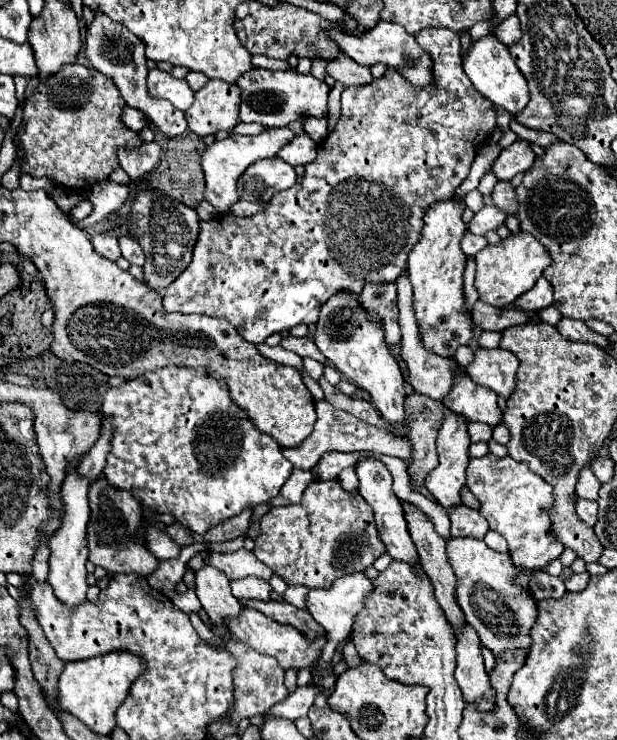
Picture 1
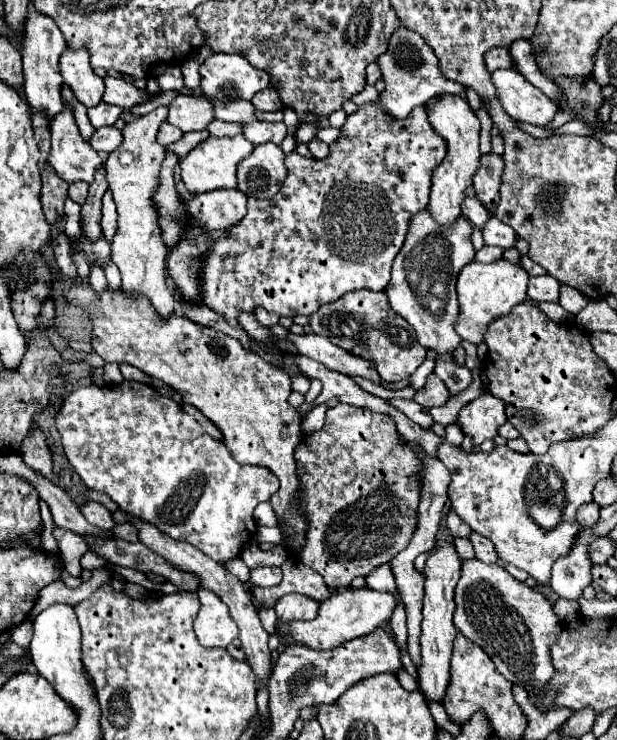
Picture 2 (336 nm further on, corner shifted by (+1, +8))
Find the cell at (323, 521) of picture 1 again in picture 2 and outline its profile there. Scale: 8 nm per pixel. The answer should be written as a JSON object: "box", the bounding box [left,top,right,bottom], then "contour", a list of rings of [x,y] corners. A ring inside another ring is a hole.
{"box":[294,403,422,589],"contour":[[[338,403],[326,411],[324,427],[306,433],[294,451],[302,481],[302,511],[308,515],[306,545],[296,553],[298,561],[320,573],[330,589],[348,587],[354,577],[366,577],[374,567],[390,563],[408,547],[418,527],[418,503],[422,487],[422,459],[400,439],[396,423],[386,413]]]}

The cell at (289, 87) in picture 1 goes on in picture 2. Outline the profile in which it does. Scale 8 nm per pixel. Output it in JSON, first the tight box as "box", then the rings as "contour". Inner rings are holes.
{"box":[200,53,268,101],"contour":[[[216,53],[200,65],[200,89],[218,101],[252,99],[268,87],[266,71],[252,67],[242,55]]]}

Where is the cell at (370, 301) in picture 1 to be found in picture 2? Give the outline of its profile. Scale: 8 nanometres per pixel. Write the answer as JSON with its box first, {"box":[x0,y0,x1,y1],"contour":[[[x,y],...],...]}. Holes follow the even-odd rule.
{"box":[310,291,426,383],"contour":[[[350,291],[342,295],[342,299],[320,307],[310,317],[310,327],[314,333],[328,337],[334,345],[342,347],[350,355],[358,355],[362,359],[374,359],[374,367],[378,367],[378,375],[390,383],[398,383],[408,379],[418,365],[426,359],[426,347],[418,343],[414,329],[406,319],[398,317],[392,311],[388,297],[384,291]]]}

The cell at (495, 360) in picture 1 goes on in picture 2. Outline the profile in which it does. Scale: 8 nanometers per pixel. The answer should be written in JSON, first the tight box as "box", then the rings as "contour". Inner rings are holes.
{"box":[456,391,506,447],"contour":[[[488,391],[462,407],[456,421],[464,437],[470,437],[474,441],[474,447],[482,445],[482,441],[486,439],[494,439],[502,423],[506,423],[504,403]]]}

